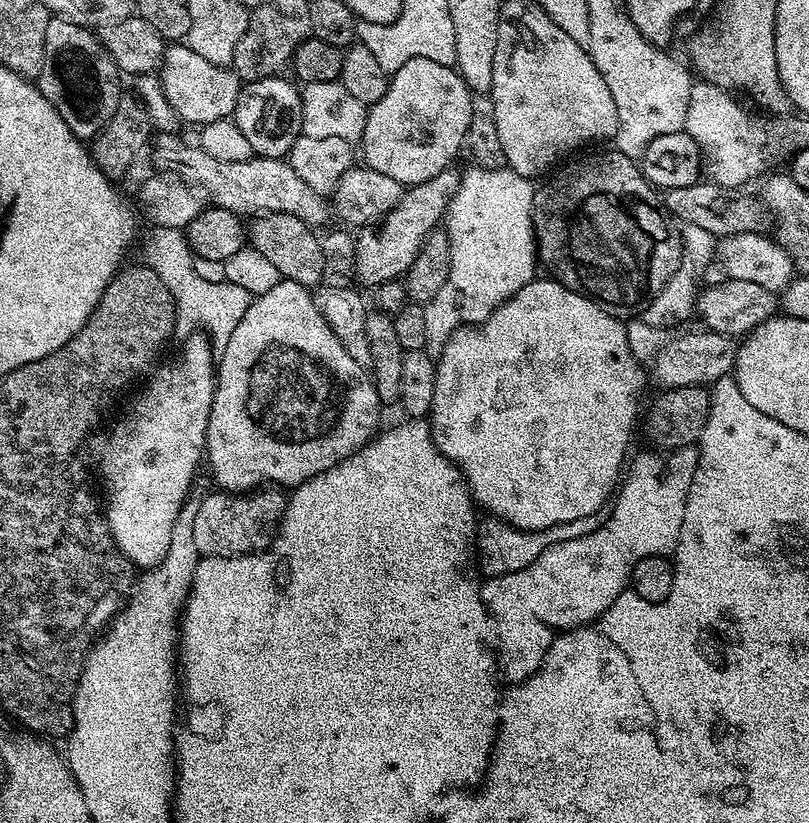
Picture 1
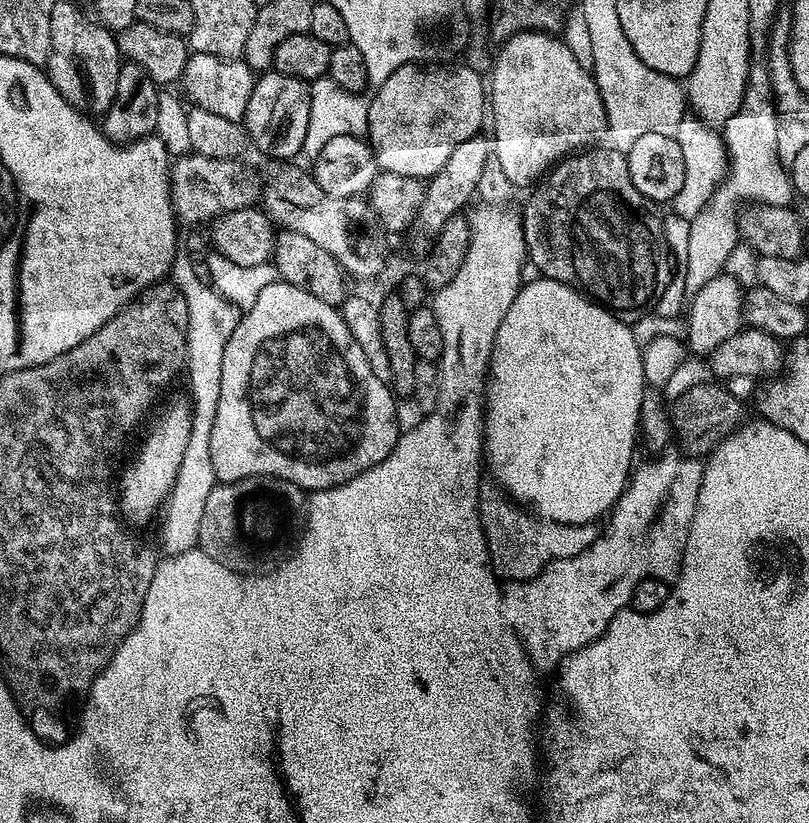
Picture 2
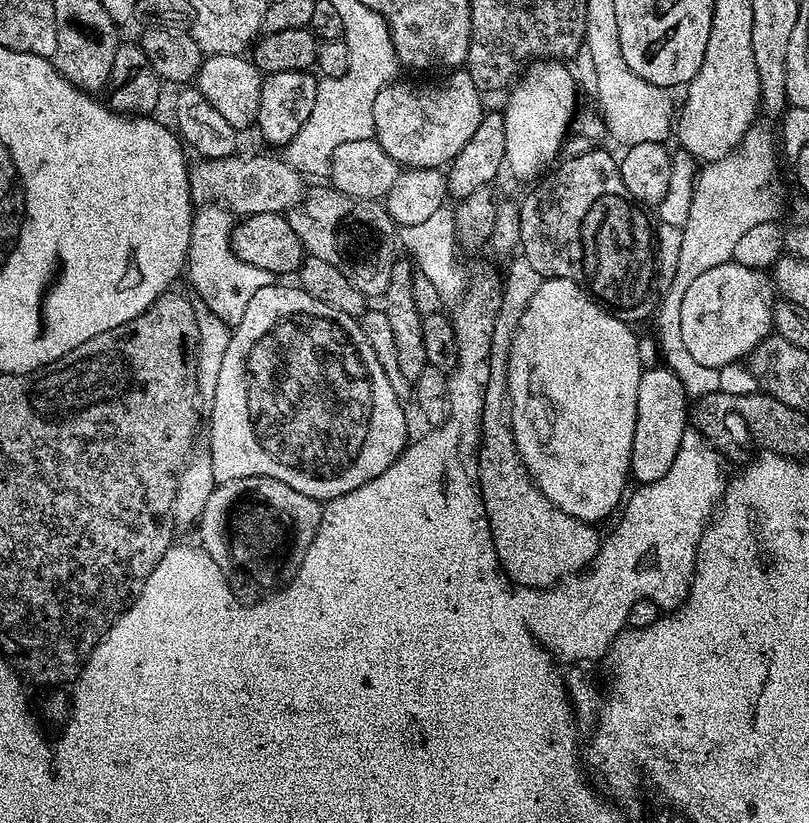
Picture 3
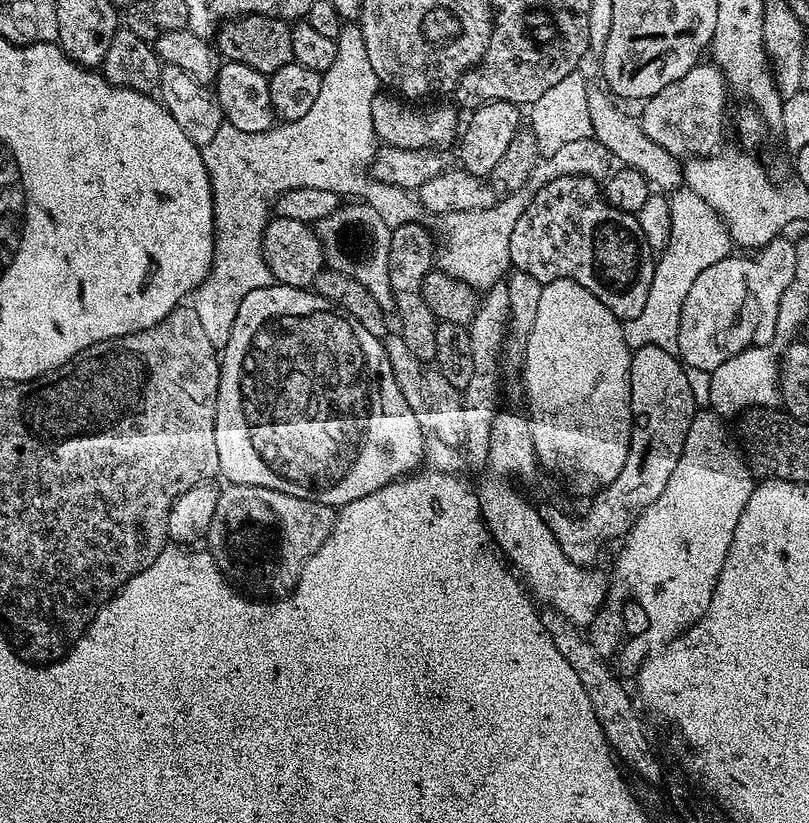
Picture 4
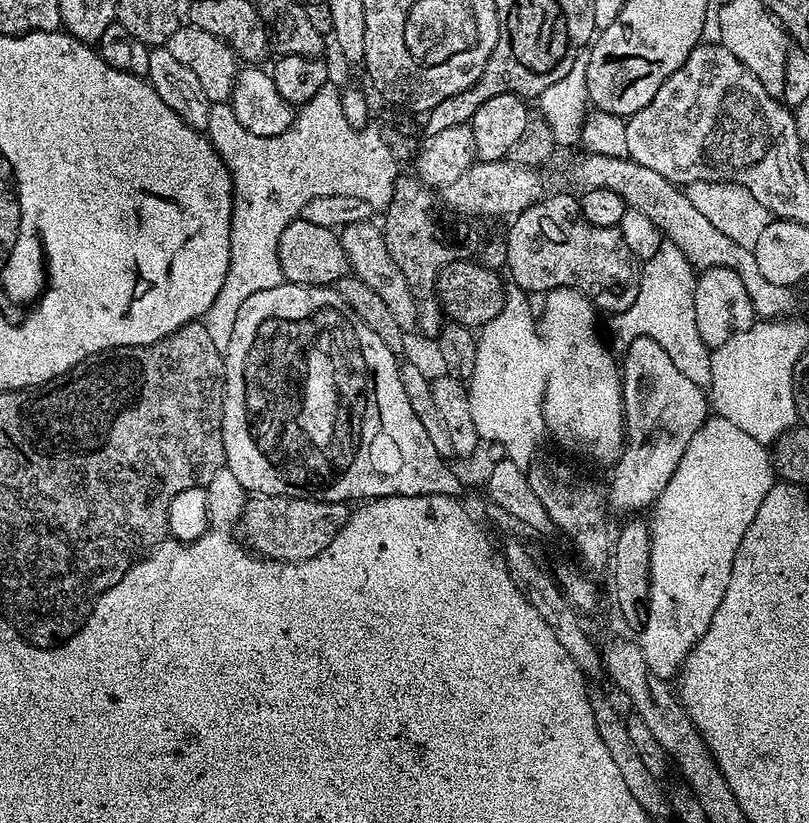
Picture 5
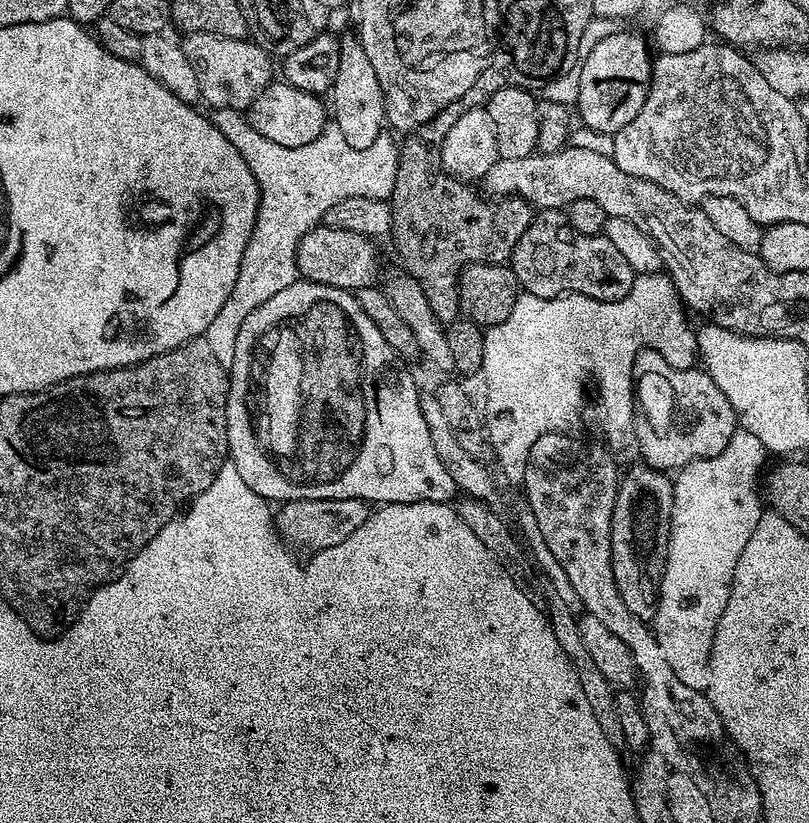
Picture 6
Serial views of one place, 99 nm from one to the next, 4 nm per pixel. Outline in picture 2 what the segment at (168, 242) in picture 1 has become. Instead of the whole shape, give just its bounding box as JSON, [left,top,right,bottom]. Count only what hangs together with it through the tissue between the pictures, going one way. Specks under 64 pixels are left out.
[170,252,242,444]

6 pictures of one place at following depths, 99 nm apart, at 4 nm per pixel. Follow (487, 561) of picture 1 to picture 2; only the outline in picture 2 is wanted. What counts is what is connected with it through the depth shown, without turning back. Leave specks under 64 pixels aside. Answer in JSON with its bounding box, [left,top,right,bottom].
[480,482,602,581]

